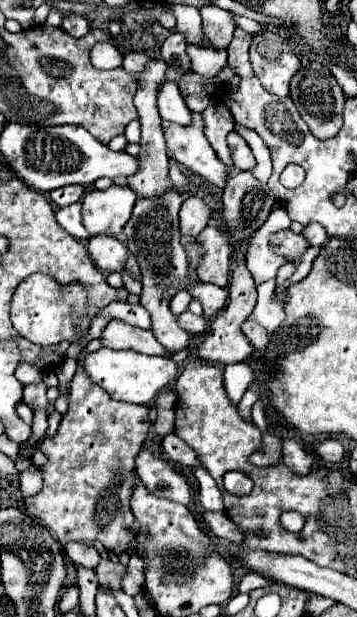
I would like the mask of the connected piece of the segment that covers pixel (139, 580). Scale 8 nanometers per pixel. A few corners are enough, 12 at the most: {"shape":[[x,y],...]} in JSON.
{"shape":[[132,554],[122,590],[134,596],[144,584],[144,562]]}

